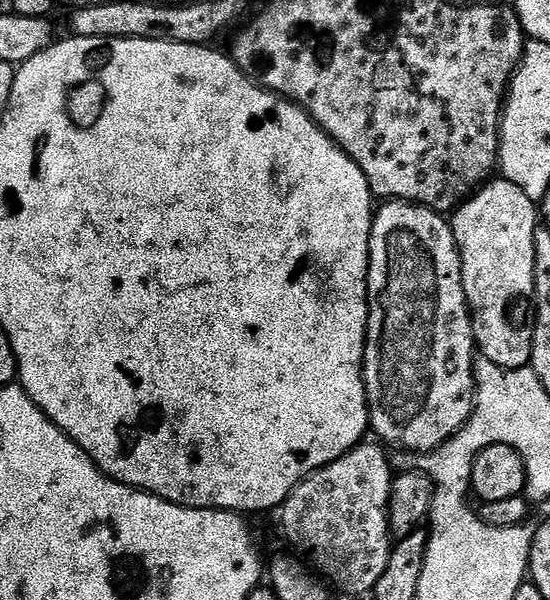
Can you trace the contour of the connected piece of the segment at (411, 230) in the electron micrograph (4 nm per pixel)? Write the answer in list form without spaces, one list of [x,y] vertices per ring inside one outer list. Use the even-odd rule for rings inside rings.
[[[387,201],[380,204],[371,222],[371,238],[369,239],[369,275],[367,276],[367,342],[365,343],[365,359],[363,360],[363,378],[365,379],[365,391],[367,392],[367,410],[371,416],[370,428],[376,433],[380,442],[388,446],[400,445],[403,449],[423,449],[419,451],[434,451],[439,449],[461,427],[466,423],[475,411],[475,363],[477,360],[477,350],[475,347],[475,332],[471,326],[471,310],[467,303],[467,296],[463,290],[463,272],[461,271],[461,259],[459,258],[459,248],[455,242],[455,232],[451,230],[451,222],[444,214],[436,213],[434,209],[426,209],[423,205],[413,205],[410,201]]]

